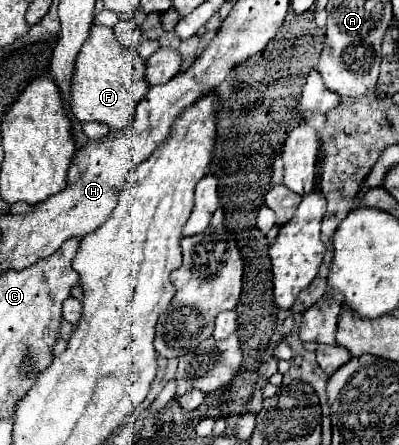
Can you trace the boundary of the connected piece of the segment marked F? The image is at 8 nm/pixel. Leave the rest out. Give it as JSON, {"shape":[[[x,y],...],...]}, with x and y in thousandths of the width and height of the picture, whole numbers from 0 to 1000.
{"shape":[[[236,56],[226,83],[206,101],[185,146],[180,178],[180,254],[195,272],[246,272],[271,281],[276,294],[326,290],[336,276],[341,240],[371,209],[366,137],[336,115],[306,106],[276,61]]]}

